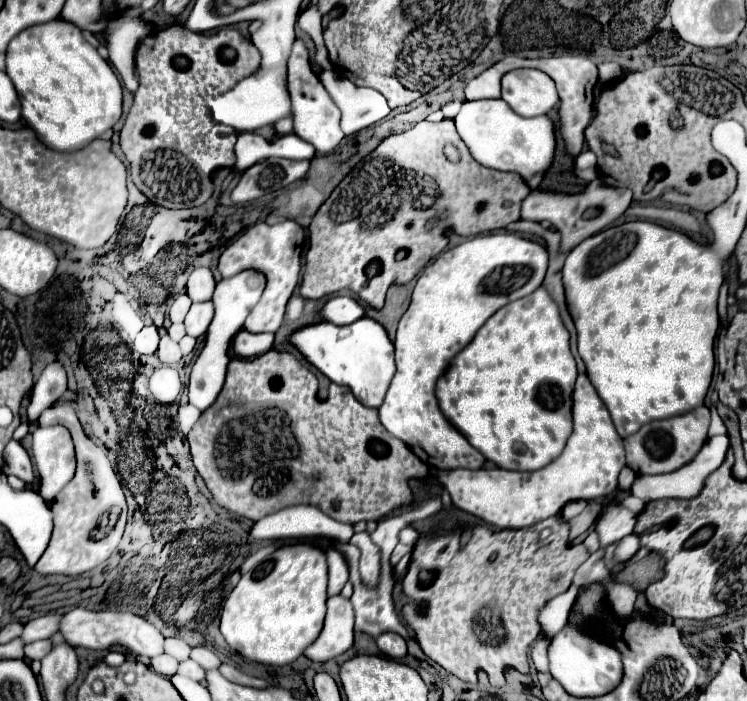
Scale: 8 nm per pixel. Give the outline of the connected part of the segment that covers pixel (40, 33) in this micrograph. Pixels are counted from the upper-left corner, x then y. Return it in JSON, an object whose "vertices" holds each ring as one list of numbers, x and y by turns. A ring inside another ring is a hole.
{"vertices":[[61,18,37,24,17,34,7,48,7,74,21,100,23,118,35,130,37,138,55,152,77,152,113,128,121,118,121,84,113,68,81,36,81,30]]}

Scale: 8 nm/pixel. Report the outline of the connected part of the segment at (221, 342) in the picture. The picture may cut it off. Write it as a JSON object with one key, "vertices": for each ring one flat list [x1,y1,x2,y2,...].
{"vertices":[[245,270,239,272,231,278,223,278,213,294,213,304,215,304,215,318,207,330,207,342,205,348,201,350,201,354,197,357,191,367,191,376,189,376,189,404,197,406,201,412,207,410,217,394,223,388,225,382,225,368,227,368,227,350,229,350,229,342,231,338,243,328,243,322,247,318,247,314,251,312,251,308,259,302,261,294,265,290,265,276,261,276,261,272,257,270]]}

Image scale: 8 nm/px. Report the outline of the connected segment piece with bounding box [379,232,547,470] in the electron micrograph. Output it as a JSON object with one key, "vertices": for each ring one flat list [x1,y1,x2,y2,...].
{"vertices":[[493,232,479,234,443,252,435,262,429,262,417,278,411,304,397,326,397,374,379,408,379,416,381,424,395,438,403,440,427,466,453,470,475,468,475,464,481,468,485,462,465,436,441,414,435,400,435,382,445,372,451,358,471,342,489,316,541,286,545,270,545,246,513,232]]}

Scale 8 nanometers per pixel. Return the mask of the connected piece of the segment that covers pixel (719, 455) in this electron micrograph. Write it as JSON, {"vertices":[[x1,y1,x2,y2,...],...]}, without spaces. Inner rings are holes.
{"vertices":[[716,435,709,438,700,452,689,462,685,464,683,468,671,472,671,474,661,474,661,476,637,476,631,468,625,466,618,477,618,488,620,490,628,490,631,487,631,494,645,500,645,502,651,502,651,500,665,500,665,498,675,498,675,500,693,500,701,494,703,486,705,486,705,480,707,476,722,464,726,453,729,449,729,437,728,435]]}

